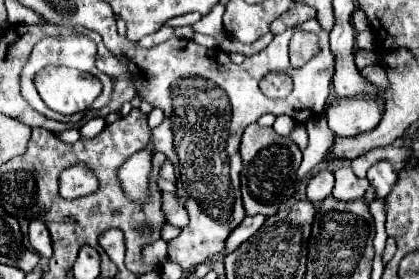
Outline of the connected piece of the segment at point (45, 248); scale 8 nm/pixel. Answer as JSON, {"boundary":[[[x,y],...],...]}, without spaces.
{"boundary":[[[39,218],[31,220],[31,224],[29,224],[29,242],[37,250],[39,256],[51,258],[51,254],[53,254],[51,236],[49,236],[49,230],[47,230],[43,220],[39,220]]]}

